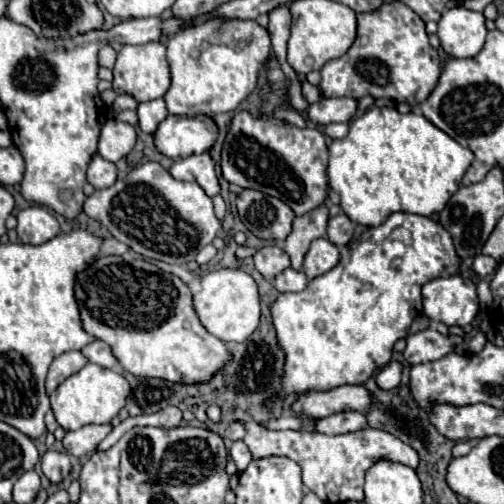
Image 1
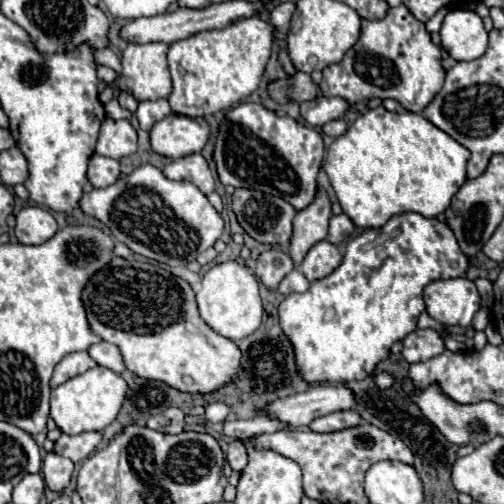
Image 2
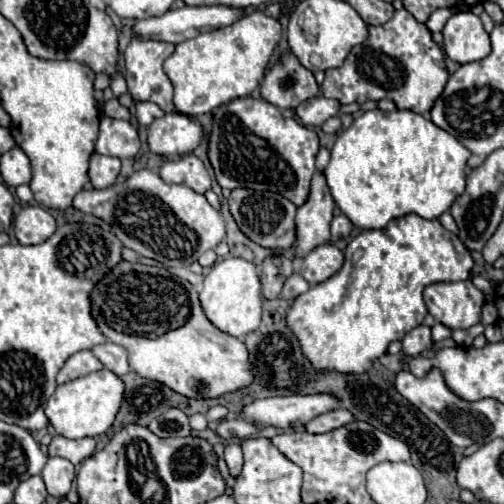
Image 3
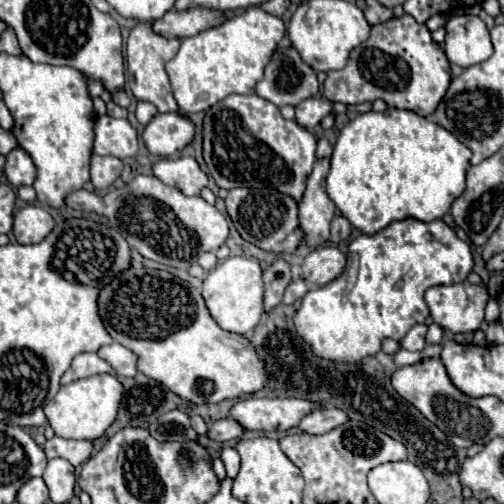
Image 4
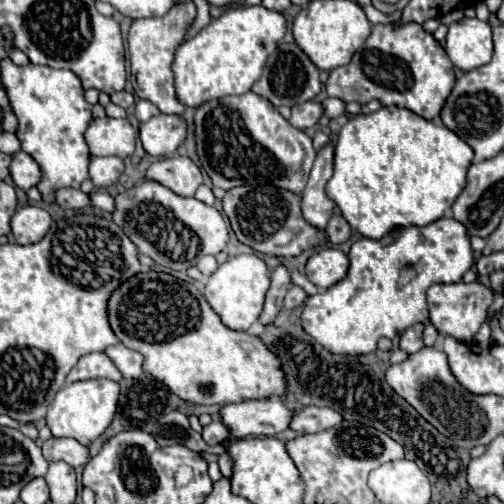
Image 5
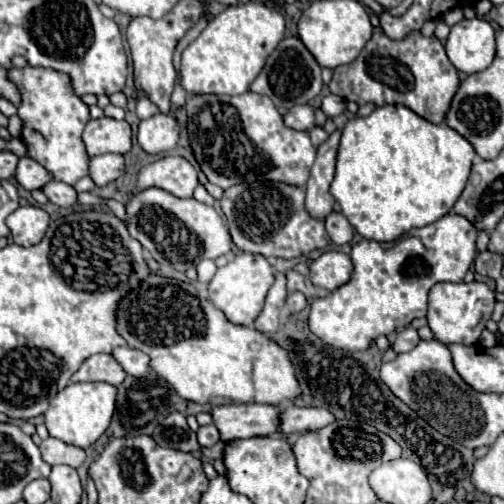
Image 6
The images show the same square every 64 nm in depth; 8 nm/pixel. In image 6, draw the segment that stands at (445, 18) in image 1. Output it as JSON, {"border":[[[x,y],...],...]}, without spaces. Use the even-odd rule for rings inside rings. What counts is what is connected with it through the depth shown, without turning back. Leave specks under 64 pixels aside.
{"border":[[[460,20],[450,28],[444,44],[450,62],[464,74],[480,72],[492,64],[496,54],[494,28],[486,20]]]}

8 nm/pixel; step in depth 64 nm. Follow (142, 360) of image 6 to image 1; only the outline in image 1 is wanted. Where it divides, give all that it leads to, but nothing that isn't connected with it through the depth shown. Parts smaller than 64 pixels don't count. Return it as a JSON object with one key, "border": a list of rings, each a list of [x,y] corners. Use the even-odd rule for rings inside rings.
{"border":[[[100,340],[90,342],[90,344],[84,346],[80,352],[82,352],[90,362],[94,362],[94,364],[98,364],[98,366],[104,366],[104,368],[114,368],[114,366],[116,366],[116,358],[112,356],[108,344],[104,344],[104,342],[100,342]]]}

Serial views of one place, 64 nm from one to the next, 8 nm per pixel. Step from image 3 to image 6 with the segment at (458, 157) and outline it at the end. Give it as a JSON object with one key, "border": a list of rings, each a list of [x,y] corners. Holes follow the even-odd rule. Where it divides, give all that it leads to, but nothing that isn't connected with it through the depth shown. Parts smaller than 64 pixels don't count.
{"border":[[[400,104],[376,108],[370,116],[356,116],[342,128],[340,148],[336,156],[336,174],[330,184],[330,194],[340,204],[342,214],[354,230],[376,242],[396,240],[412,228],[422,228],[446,216],[462,194],[476,152],[468,140],[448,126],[432,124],[416,116]]]}

